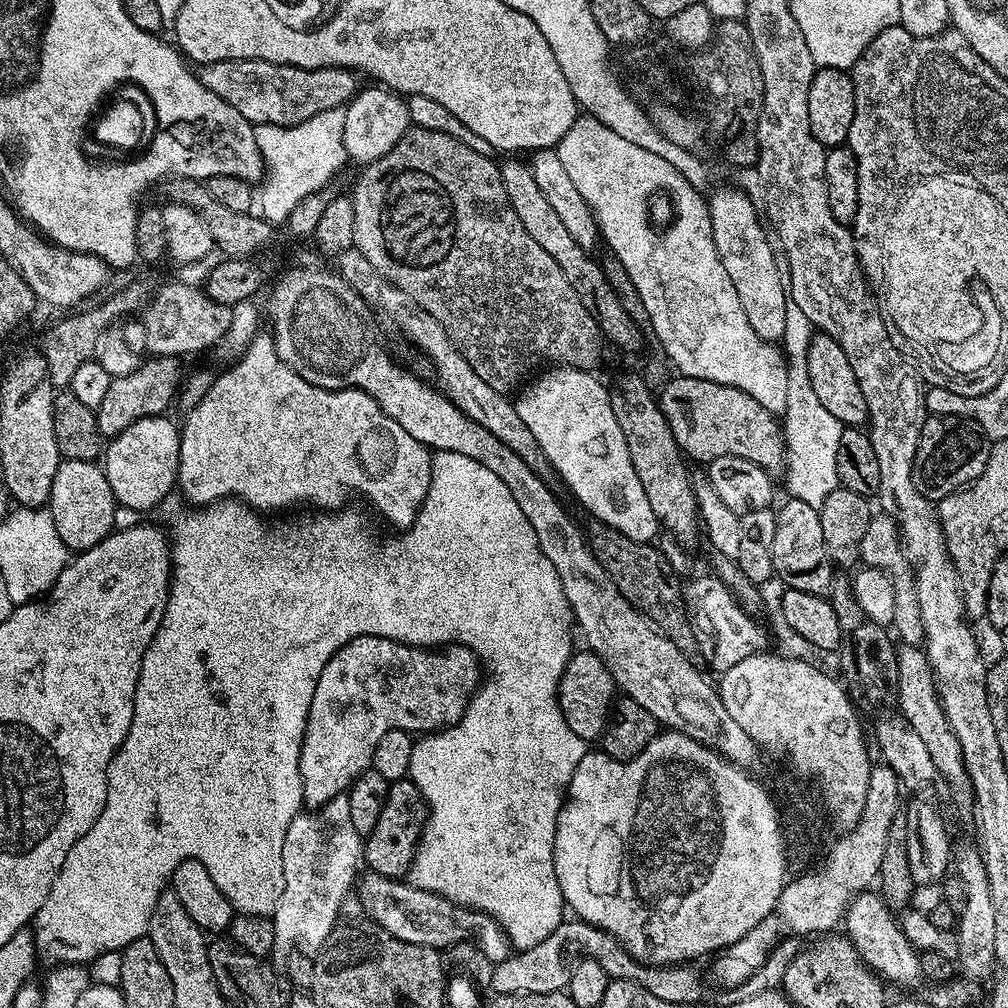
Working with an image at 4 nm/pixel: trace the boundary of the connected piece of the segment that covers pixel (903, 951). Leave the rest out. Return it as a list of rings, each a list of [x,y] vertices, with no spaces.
[[[875,891],[862,892],[849,902],[848,909],[844,911],[842,932],[877,976],[896,984],[921,983],[920,952],[906,938],[893,909],[887,908],[884,899]]]

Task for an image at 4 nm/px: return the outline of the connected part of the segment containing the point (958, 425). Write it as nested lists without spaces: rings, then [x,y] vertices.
[[[929,415],[922,426],[922,438],[918,438],[918,454],[914,458],[914,486],[933,502],[968,487],[986,470],[993,441],[979,426],[963,416]]]

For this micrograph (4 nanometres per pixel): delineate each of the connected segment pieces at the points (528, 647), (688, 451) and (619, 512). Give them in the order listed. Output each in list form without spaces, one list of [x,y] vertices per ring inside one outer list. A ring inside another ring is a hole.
[[[436,452],[432,457],[430,490],[420,503],[420,513],[416,516],[416,521],[412,523],[411,528],[401,531],[397,535],[400,536],[397,540],[392,540],[389,544],[372,544],[372,532],[368,529],[367,518],[360,512],[348,512],[349,510],[340,510],[335,514],[296,516],[293,520],[280,520],[277,524],[267,524],[264,521],[267,519],[263,515],[257,514],[244,501],[235,498],[217,500],[215,504],[188,511],[192,512],[180,512],[172,520],[172,528],[170,527],[172,586],[168,593],[168,605],[164,611],[164,620],[158,626],[142,658],[132,729],[126,734],[124,744],[117,748],[115,757],[110,762],[106,806],[102,806],[102,814],[98,822],[90,826],[89,834],[112,834],[116,838],[138,842],[140,882],[167,881],[174,874],[175,868],[183,860],[188,859],[188,836],[192,836],[192,832],[208,836],[208,828],[204,828],[204,824],[196,824],[196,820],[208,820],[208,812],[216,808],[216,800],[232,800],[232,804],[224,804],[224,809],[221,809],[217,816],[217,822],[228,834],[234,836],[235,840],[228,851],[224,871],[220,877],[213,880],[232,905],[240,906],[244,900],[243,915],[254,916],[259,912],[259,915],[271,917],[276,911],[279,899],[282,898],[282,850],[286,832],[292,822],[291,815],[282,814],[284,804],[283,800],[278,798],[280,780],[300,780],[300,747],[304,741],[304,723],[308,721],[310,702],[314,698],[314,686],[318,686],[318,678],[326,662],[330,662],[330,658],[334,658],[336,651],[346,646],[346,642],[359,636],[381,636],[399,644],[429,650],[436,650],[449,644],[464,644],[475,651],[487,675],[483,677],[482,686],[477,687],[472,699],[469,700],[468,709],[464,711],[464,717],[460,719],[458,726],[421,735],[414,743],[414,754],[410,756],[407,777],[422,790],[422,798],[428,805],[428,821],[424,824],[420,845],[416,848],[410,880],[417,888],[437,892],[439,896],[444,896],[459,907],[477,908],[479,912],[494,916],[508,936],[513,949],[538,946],[538,942],[549,936],[566,916],[564,895],[558,886],[558,874],[554,874],[554,834],[560,811],[568,795],[568,787],[574,778],[574,770],[578,770],[578,762],[582,762],[590,748],[585,740],[574,734],[574,730],[570,730],[566,718],[560,713],[560,704],[556,701],[560,679],[574,651],[572,608],[568,605],[568,599],[562,590],[558,570],[554,570],[554,566],[550,566],[550,558],[542,554],[542,546],[538,546],[534,526],[526,522],[526,514],[518,512],[518,502],[514,502],[502,478],[498,478],[498,474],[490,470],[484,470],[482,462],[466,458],[466,454]],[[261,802],[264,802],[264,812],[252,807],[252,804]],[[236,804],[240,804],[239,814],[232,811]],[[242,820],[260,825],[257,826],[256,832],[240,832],[239,824]],[[247,856],[268,856],[268,865],[260,872],[260,908],[256,908],[255,890],[243,888],[243,878],[236,876],[236,872],[242,871],[247,866]]]
[[[673,375],[663,387],[659,389],[658,399],[660,409],[666,422],[672,428],[676,445],[689,461],[697,460],[697,465],[706,466],[714,458],[750,458],[750,462],[758,462],[764,470],[773,474],[783,473],[786,468],[784,454],[784,434],[782,424],[773,413],[762,406],[750,394],[738,390],[736,386],[726,386],[718,382],[710,382],[693,376]]]
[[[556,366],[540,375],[535,377],[536,385],[529,392],[521,391],[521,396],[515,397],[514,403],[522,422],[530,426],[530,434],[538,438],[538,446],[542,446],[542,454],[546,454],[551,462],[553,473],[564,479],[565,486],[580,499],[589,517],[626,534],[626,538],[634,538],[634,542],[647,544],[655,541],[658,521],[646,498],[646,490],[642,490],[642,482],[638,482],[634,462],[630,462],[630,450],[614,418],[614,410],[610,410],[607,387],[603,383],[600,385],[592,372],[583,372],[577,368]]]

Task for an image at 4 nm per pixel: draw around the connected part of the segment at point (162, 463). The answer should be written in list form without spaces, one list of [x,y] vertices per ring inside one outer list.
[[[167,415],[147,416],[122,430],[122,434],[111,437],[109,446],[102,456],[102,467],[109,480],[117,505],[121,508],[132,508],[141,514],[147,513],[147,508],[160,504],[168,496],[171,488],[175,489],[180,474],[180,428],[168,421]]]

